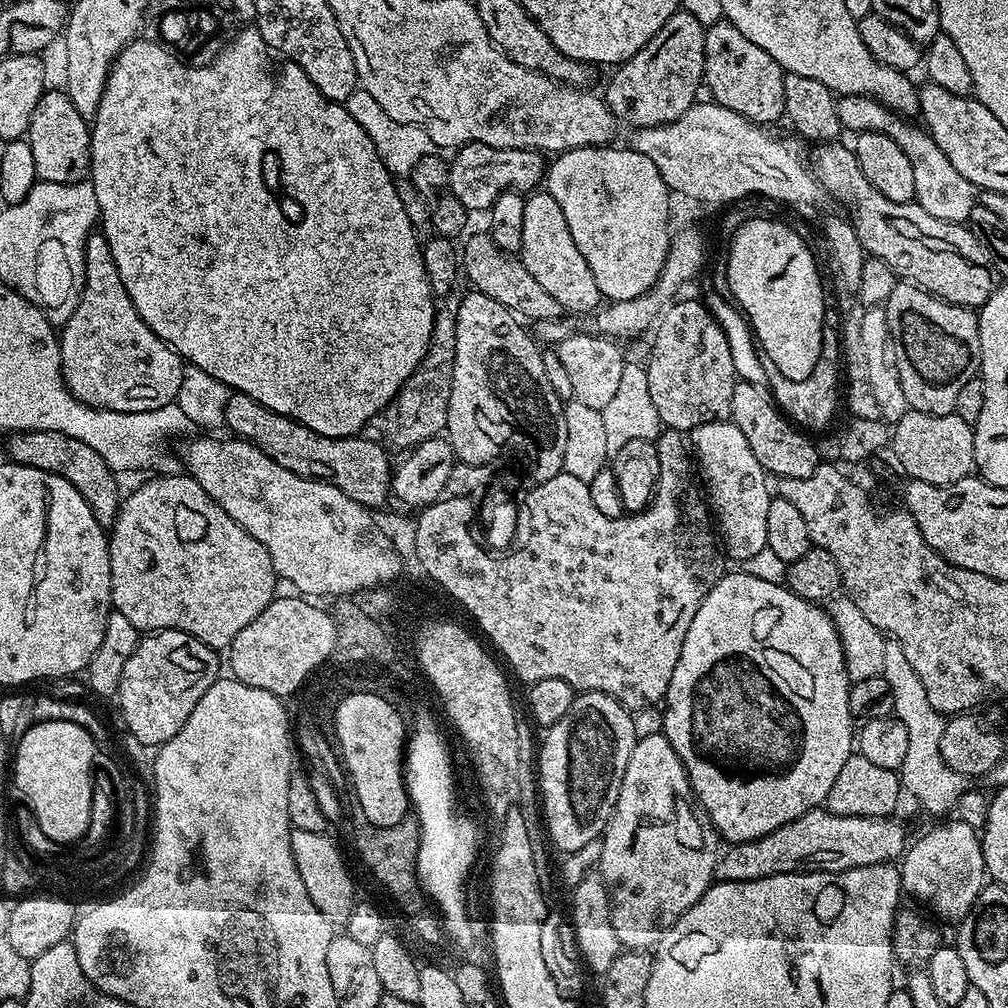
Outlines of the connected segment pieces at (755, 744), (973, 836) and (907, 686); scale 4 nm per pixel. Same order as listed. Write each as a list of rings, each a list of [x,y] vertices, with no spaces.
[[[742,570],[731,572],[721,576],[710,594],[706,594],[702,606],[698,606],[698,614],[694,614],[694,622],[690,622],[690,630],[686,634],[686,642],[682,642],[682,654],[678,654],[678,666],[674,666],[674,678],[670,678],[666,703],[662,708],[662,731],[684,764],[695,803],[706,816],[708,811],[707,819],[719,839],[734,845],[762,838],[778,830],[778,826],[794,822],[794,818],[806,814],[811,808],[821,807],[827,801],[834,778],[838,778],[842,766],[846,766],[848,759],[854,755],[854,721],[848,701],[850,681],[844,651],[831,615],[825,609],[823,612],[819,603],[798,598],[784,584],[762,582],[762,578],[754,578]]]
[[[959,818],[932,829],[907,847],[900,862],[901,889],[924,902],[942,918],[961,920],[972,909],[985,882],[987,868],[977,829]]]
[[[886,639],[886,659],[882,666],[882,674],[886,682],[890,682],[890,690],[894,694],[893,713],[906,726],[908,733],[907,753],[898,771],[901,787],[907,795],[909,793],[916,798],[928,813],[934,816],[953,813],[963,793],[969,790],[970,780],[950,770],[942,760],[941,740],[945,713],[934,710],[926,695],[926,688],[922,686],[922,678],[914,674],[914,666],[910,666],[906,654],[902,654],[902,646],[898,646],[894,639]]]

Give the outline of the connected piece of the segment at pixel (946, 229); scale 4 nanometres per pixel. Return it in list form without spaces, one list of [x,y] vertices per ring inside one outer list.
[[[817,143],[813,147],[816,149],[812,152],[810,167],[827,195],[829,192],[834,199],[848,203],[852,225],[865,253],[882,258],[901,281],[916,284],[939,300],[979,310],[1002,283],[991,250],[964,224],[934,218],[915,202],[899,204],[890,202],[890,198],[882,198],[882,194],[866,182],[866,174],[862,174],[862,166],[858,166],[855,151],[840,143]]]

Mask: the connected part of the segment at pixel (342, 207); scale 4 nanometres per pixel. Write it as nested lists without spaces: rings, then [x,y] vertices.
[[[244,26],[240,33],[213,58],[209,64],[183,64],[181,57],[173,49],[165,46],[159,39],[143,40],[137,38],[129,41],[119,53],[117,53],[111,68],[108,71],[107,84],[101,101],[98,102],[98,110],[90,120],[90,131],[92,134],[92,145],[90,146],[90,179],[94,186],[94,198],[98,198],[99,231],[103,232],[106,242],[110,242],[110,254],[114,254],[114,266],[118,266],[118,274],[122,274],[122,286],[126,286],[126,294],[130,294],[130,302],[138,310],[138,314],[162,338],[180,355],[181,360],[187,362],[191,367],[198,370],[206,370],[218,382],[222,382],[232,392],[245,392],[250,398],[254,398],[262,406],[274,410],[278,414],[288,416],[298,421],[302,426],[314,430],[319,436],[330,438],[342,438],[343,436],[357,435],[368,424],[368,419],[375,417],[384,411],[387,404],[391,404],[400,393],[400,388],[411,378],[416,369],[419,368],[426,350],[430,346],[430,338],[434,330],[436,313],[438,311],[437,301],[430,290],[430,282],[426,278],[426,266],[422,266],[422,247],[415,230],[410,226],[410,218],[406,218],[406,210],[402,206],[402,198],[398,198],[396,180],[383,165],[381,158],[375,152],[374,144],[367,137],[366,131],[362,130],[358,122],[347,113],[345,105],[335,100],[328,100],[306,78],[306,74],[294,63],[281,63],[281,68],[272,65],[273,57],[270,55],[268,43],[262,38],[262,34],[255,26]]]

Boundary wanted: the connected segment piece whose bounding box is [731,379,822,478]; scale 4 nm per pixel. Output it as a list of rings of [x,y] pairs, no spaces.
[[[744,379],[736,383],[731,423],[742,430],[746,442],[750,442],[750,450],[754,450],[754,458],[758,458],[765,473],[773,477],[776,475],[776,478],[810,478],[810,474],[814,474],[816,467],[821,464],[822,456],[816,453],[815,446],[804,437],[807,435],[780,411],[773,397],[761,388]]]

